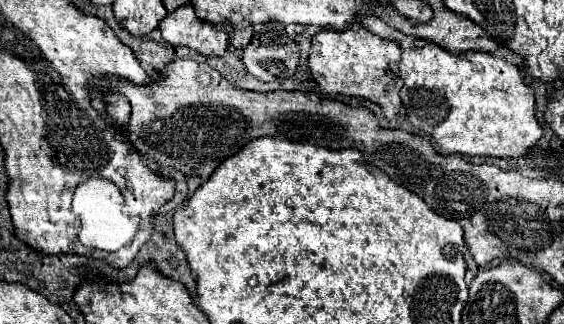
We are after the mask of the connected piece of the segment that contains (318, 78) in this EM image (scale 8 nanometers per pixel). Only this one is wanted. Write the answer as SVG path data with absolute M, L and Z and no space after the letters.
M365 28L357 30L321 30L311 38L309 50L309 72L313 80L319 84L323 94L347 94L347 96L363 96L371 102L377 102L387 118L393 118L401 108L401 86L403 80L393 76L389 62L401 58L401 48L391 42L375 36Z

